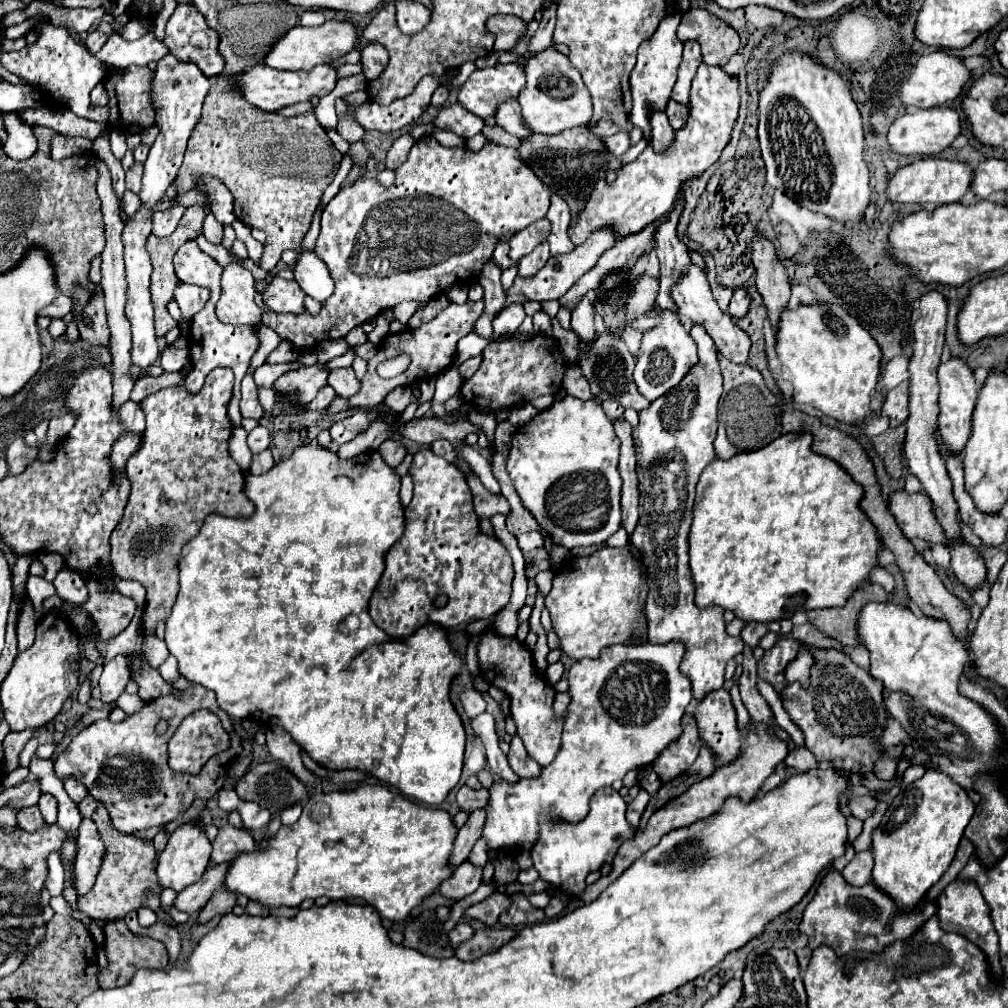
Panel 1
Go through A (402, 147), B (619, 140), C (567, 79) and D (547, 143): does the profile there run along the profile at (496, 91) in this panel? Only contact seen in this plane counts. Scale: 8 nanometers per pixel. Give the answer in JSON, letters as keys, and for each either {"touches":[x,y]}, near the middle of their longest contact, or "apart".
{"A":"apart","B":"apart","C":{"touches":[524,83]},"D":"apart"}

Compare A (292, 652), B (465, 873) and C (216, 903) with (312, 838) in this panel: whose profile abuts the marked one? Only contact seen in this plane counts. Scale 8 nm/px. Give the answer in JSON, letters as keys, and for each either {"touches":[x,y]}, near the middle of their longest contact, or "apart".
{"A":{"touches":[405,795]},"B":{"touches":[445,879]},"C":{"touches":[230,891]}}

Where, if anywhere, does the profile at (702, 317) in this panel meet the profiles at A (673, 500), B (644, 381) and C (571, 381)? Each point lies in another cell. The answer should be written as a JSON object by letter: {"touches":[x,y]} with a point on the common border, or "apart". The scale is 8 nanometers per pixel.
{"A":{"touches":[707,334]},"B":{"touches":[680,319]},"C":"apart"}

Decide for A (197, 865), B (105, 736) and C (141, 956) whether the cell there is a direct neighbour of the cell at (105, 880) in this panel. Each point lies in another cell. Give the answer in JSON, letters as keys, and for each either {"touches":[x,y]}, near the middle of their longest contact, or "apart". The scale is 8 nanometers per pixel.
{"A":{"touches":[156,878]},"B":{"touches":[108,814]},"C":{"touches":[115,920]}}

